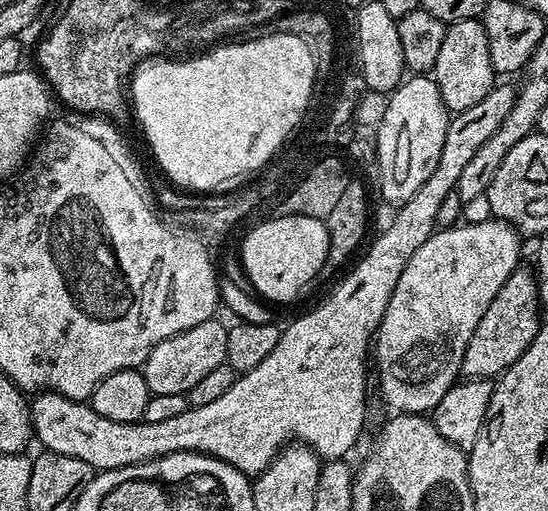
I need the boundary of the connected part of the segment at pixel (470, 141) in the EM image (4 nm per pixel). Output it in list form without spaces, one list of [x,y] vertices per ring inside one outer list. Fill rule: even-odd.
[[[497,84],[478,104],[473,104],[473,108],[465,108],[465,112],[454,115],[448,121],[447,131],[445,132],[445,144],[441,147],[441,160],[437,160],[437,168],[433,168],[433,176],[429,176],[429,180],[425,180],[425,184],[421,184],[421,188],[417,188],[417,192],[413,192],[413,196],[409,196],[409,200],[405,200],[392,213],[389,228],[376,233],[374,235],[376,237],[375,239],[373,239],[374,237],[370,239],[370,242],[372,241],[371,247],[369,247],[369,242],[366,249],[362,251],[362,254],[364,253],[363,259],[359,263],[356,261],[346,271],[346,274],[348,273],[347,279],[320,306],[313,307],[308,314],[303,314],[296,322],[289,323],[287,330],[285,326],[285,329],[280,333],[277,340],[277,348],[273,348],[273,352],[269,352],[269,356],[265,356],[265,360],[261,360],[261,364],[257,364],[257,368],[242,371],[236,377],[233,388],[229,388],[229,392],[225,392],[220,398],[213,400],[213,404],[188,406],[185,412],[181,412],[181,416],[172,416],[169,420],[157,420],[156,422],[144,422],[142,420],[137,422],[118,422],[117,420],[105,420],[105,416],[97,416],[97,412],[93,412],[93,408],[87,402],[74,402],[73,399],[66,398],[63,394],[56,394],[54,392],[39,392],[30,399],[29,405],[31,408],[31,429],[37,442],[40,442],[40,447],[43,450],[52,450],[65,456],[77,456],[77,460],[85,460],[85,464],[92,466],[96,472],[116,470],[117,468],[125,468],[126,466],[136,466],[142,462],[160,458],[166,454],[176,454],[182,450],[191,450],[194,454],[208,454],[209,456],[213,456],[217,460],[221,460],[225,464],[237,468],[242,474],[257,476],[278,456],[279,451],[284,446],[294,442],[308,446],[310,450],[314,450],[320,459],[323,460],[346,459],[348,457],[347,453],[354,448],[355,441],[358,440],[359,433],[363,430],[363,420],[367,416],[367,364],[369,368],[369,351],[372,349],[373,339],[379,329],[381,320],[385,316],[385,308],[389,308],[389,296],[393,296],[393,288],[397,288],[397,280],[401,280],[401,272],[405,268],[405,264],[409,264],[409,256],[413,256],[413,252],[417,252],[417,248],[421,248],[421,244],[425,244],[425,240],[429,240],[429,236],[435,233],[437,229],[437,212],[440,210],[445,196],[449,192],[455,191],[457,180],[461,180],[461,172],[466,167],[467,162],[481,148],[481,144],[485,144],[485,140],[489,140],[489,136],[493,136],[493,132],[497,128],[501,128],[505,116],[509,116],[509,108],[513,108],[516,93],[517,90],[514,85],[503,86],[503,84]]]

